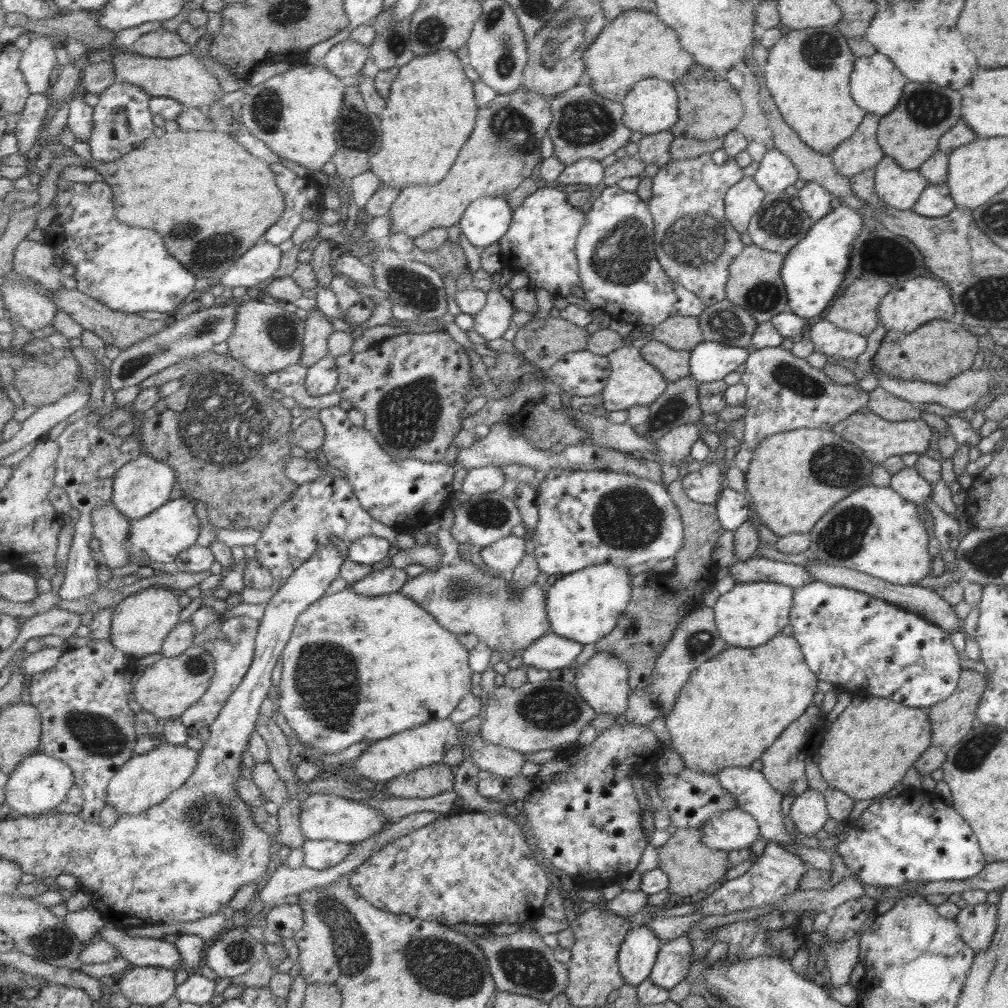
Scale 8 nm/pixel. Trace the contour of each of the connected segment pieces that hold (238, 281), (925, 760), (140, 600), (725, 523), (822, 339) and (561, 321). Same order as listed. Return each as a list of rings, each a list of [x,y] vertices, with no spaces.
[[[260,242],[235,263],[231,270],[220,278],[224,288],[240,286],[248,289],[265,287],[277,278],[282,266],[285,246]]]
[[[964,669],[961,672],[960,680],[956,691],[946,700],[934,703],[927,708],[929,721],[932,727],[932,740],[928,745],[928,750],[920,756],[920,760],[914,764],[916,770],[922,774],[931,773],[934,770],[942,769],[947,758],[947,753],[953,746],[956,746],[974,725],[976,707],[986,690],[985,675],[972,669]]]
[[[154,585],[134,593],[134,596],[126,597],[122,604],[114,607],[111,642],[118,649],[137,659],[162,652],[168,636],[182,622],[182,604],[179,595],[180,592],[177,590]]]
[[[724,487],[715,504],[717,517],[725,530],[735,531],[748,520],[750,498],[735,489]]]
[[[826,319],[813,324],[809,333],[814,350],[826,355],[856,359],[866,350],[867,337],[838,328]]]
[[[551,317],[534,319],[530,324],[521,327],[514,344],[535,365],[544,369],[551,369],[559,360],[571,352],[583,351],[590,344],[591,332],[564,317]]]

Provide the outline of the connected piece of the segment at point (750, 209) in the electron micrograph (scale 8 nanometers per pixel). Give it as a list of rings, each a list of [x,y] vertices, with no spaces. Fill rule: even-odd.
[[[746,176],[726,194],[726,219],[740,233],[747,232],[752,216],[760,209],[766,192],[754,181],[754,177]]]

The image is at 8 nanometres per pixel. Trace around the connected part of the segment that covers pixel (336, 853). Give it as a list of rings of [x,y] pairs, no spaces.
[[[309,839],[303,846],[304,863],[310,868],[324,870],[342,864],[355,850],[352,843],[337,840]]]

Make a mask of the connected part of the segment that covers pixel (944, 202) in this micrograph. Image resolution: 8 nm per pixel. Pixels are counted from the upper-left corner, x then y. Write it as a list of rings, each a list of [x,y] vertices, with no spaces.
[[[944,183],[924,188],[912,211],[920,216],[939,218],[946,216],[954,208],[957,208],[957,205],[952,201],[948,184]]]

